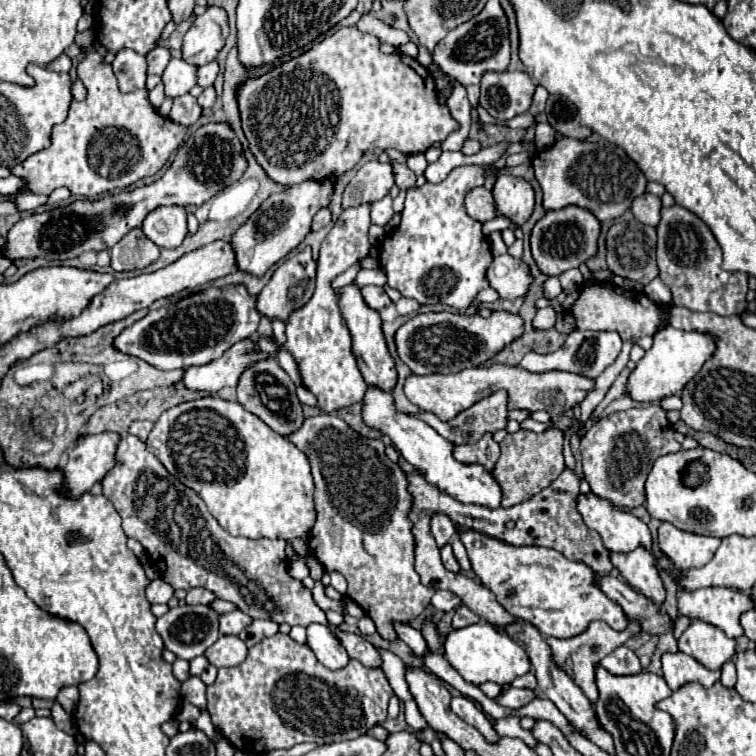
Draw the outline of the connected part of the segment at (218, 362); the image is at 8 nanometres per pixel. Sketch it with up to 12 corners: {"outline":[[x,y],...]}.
{"outline":[[272,339],[232,345],[220,359],[188,367],[178,387],[218,393],[236,387],[252,361],[276,355]]}

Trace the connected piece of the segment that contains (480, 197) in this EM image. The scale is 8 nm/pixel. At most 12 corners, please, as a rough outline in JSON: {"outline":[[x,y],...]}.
{"outline":[[486,187],[470,189],[466,213],[476,221],[496,217],[494,199]]}

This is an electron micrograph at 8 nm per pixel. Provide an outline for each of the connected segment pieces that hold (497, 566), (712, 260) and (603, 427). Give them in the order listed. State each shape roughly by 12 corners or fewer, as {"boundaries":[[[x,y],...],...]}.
{"boundaries":[[[458,531],[514,617],[568,639],[628,617],[594,571],[538,545]],[[662,207],[660,279],[676,305],[742,315],[748,275],[692,211]],[[660,405],[612,413],[580,443],[592,493],[646,501],[654,461],[680,451]]]}

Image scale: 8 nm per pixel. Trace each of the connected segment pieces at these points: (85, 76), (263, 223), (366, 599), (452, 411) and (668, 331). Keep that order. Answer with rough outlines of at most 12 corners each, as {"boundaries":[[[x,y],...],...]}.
{"boundaries":[[[88,47],[88,89],[46,149],[28,191],[94,197],[160,171],[186,127],[144,89],[120,93]],[[334,181],[270,195],[230,239],[262,277],[310,233]],[[334,413],[310,461],[310,553],[384,639],[434,589],[414,571],[406,477]],[[504,363],[410,375],[406,397],[450,421],[504,389],[508,409],[552,417],[594,381]],[[666,325],[626,383],[652,403],[678,395],[712,357],[710,335]]]}

